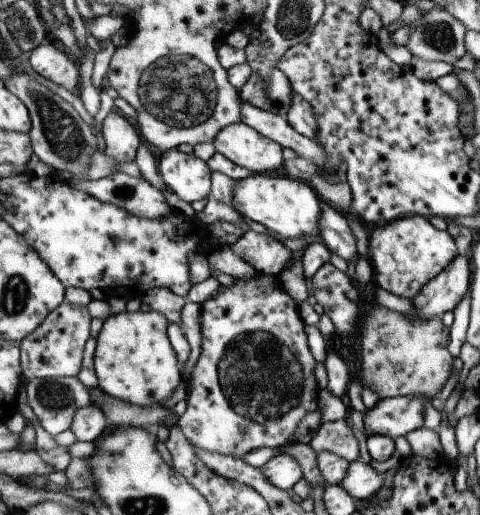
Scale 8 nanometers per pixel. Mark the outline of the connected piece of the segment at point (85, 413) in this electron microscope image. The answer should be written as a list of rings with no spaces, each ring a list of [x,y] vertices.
[[[94,404],[80,409],[74,415],[74,423],[70,427],[77,441],[94,442],[108,427],[107,415]]]

